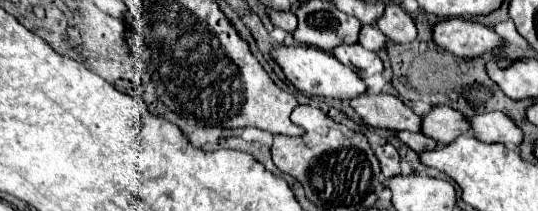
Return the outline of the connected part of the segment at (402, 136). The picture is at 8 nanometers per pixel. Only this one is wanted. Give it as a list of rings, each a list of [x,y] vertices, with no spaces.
[[[394,131],[394,135],[402,141],[402,143],[406,143],[410,149],[414,149],[416,153],[420,153],[420,151],[426,151],[426,149],[432,149],[436,143],[432,141],[432,139],[428,139],[426,135],[422,135],[422,133],[410,133],[410,131]]]

